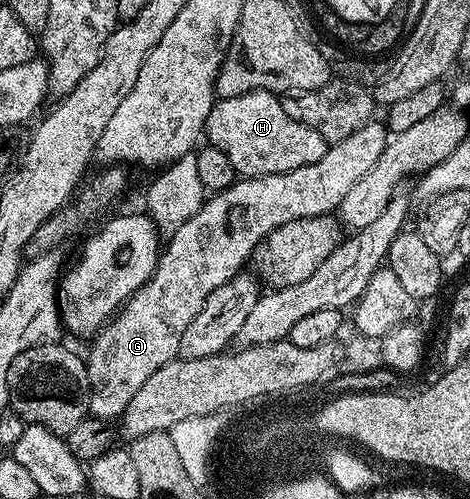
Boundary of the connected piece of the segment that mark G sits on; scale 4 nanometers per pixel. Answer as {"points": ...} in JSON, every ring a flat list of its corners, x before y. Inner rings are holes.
{"points":[[370,119,366,125,359,127,359,131,355,131,355,135,347,135,347,139,343,139,339,143,329,145,325,150,323,159,319,159,315,163,307,163,307,167,295,167,295,171,287,171,286,173,276,173,275,175,267,175,266,177,241,177,234,180,232,185,226,189,214,192,212,196,206,200,199,211,195,211,195,215,191,215,191,219,187,219,187,223,183,223,178,229,172,230,169,246,160,250,157,258,157,266,151,275,151,279,143,287,139,287,139,291,135,291,135,295,129,298,124,305,117,311,116,317,92,338,89,349,89,357,87,356,87,364,85,370,89,376,89,411,94,417,102,419,117,419,127,407,127,403,131,403,135,391,139,391,139,387,143,387,143,383,147,383,147,379,151,375,155,375,155,371,159,371,159,367,163,367,163,363,174,360,179,351,179,339,183,336,183,331,187,327,187,323,191,323,191,319,195,319,195,315,199,315,203,303,207,299,207,295,211,295,211,291,215,291,215,287,223,287,223,283,227,283,236,273,242,272,244,261,248,262,252,258,253,253,257,249,260,241,264,241,268,237,272,229,283,227,287,223,291,223,295,219,307,219,308,217,321,217,330,214,332,211,340,210,341,201,347,195,347,191,351,191,351,187,355,187,355,183,359,183,359,179,363,179,363,175,367,175,367,171,371,171,371,166,375,164,375,159,379,159,379,155,383,155,383,147,390,139,386,126,380,120]]}

